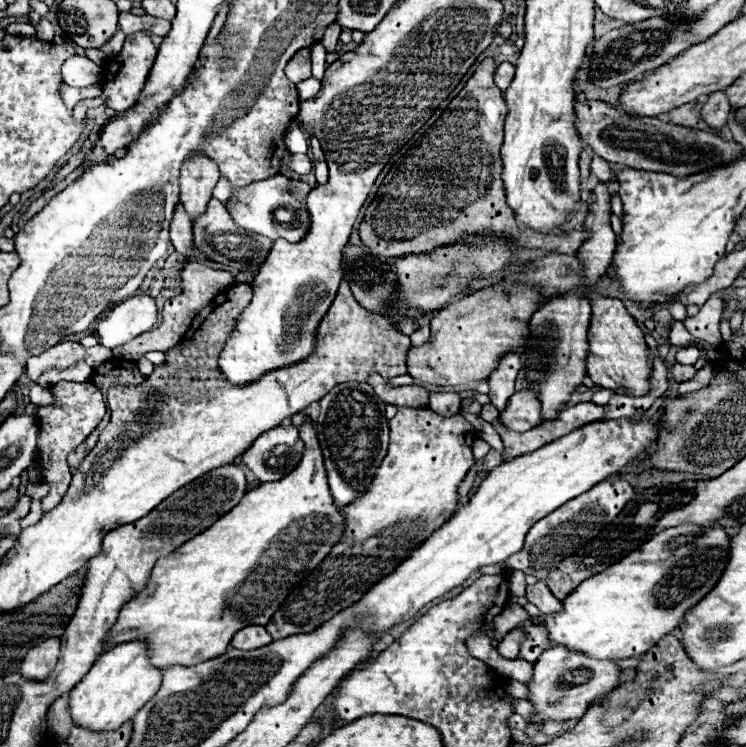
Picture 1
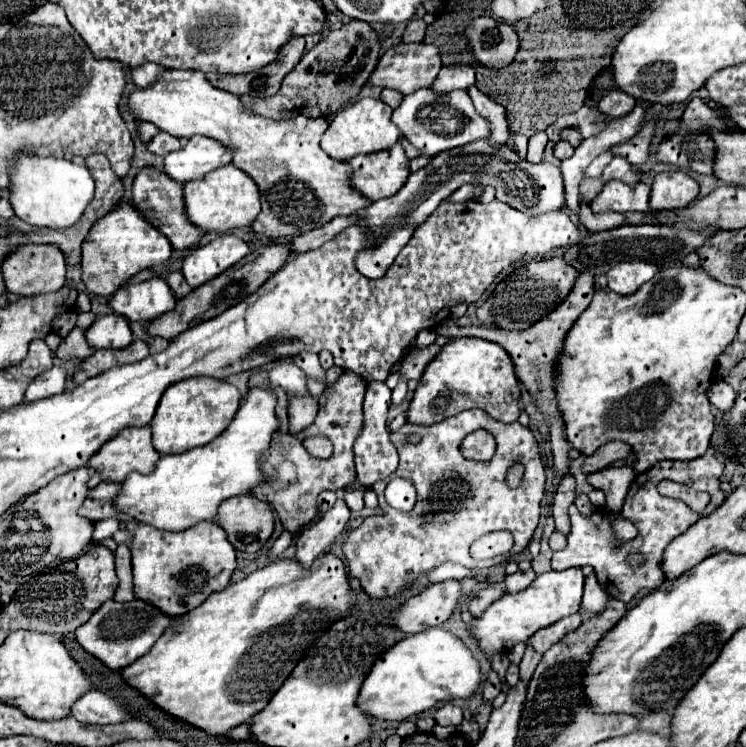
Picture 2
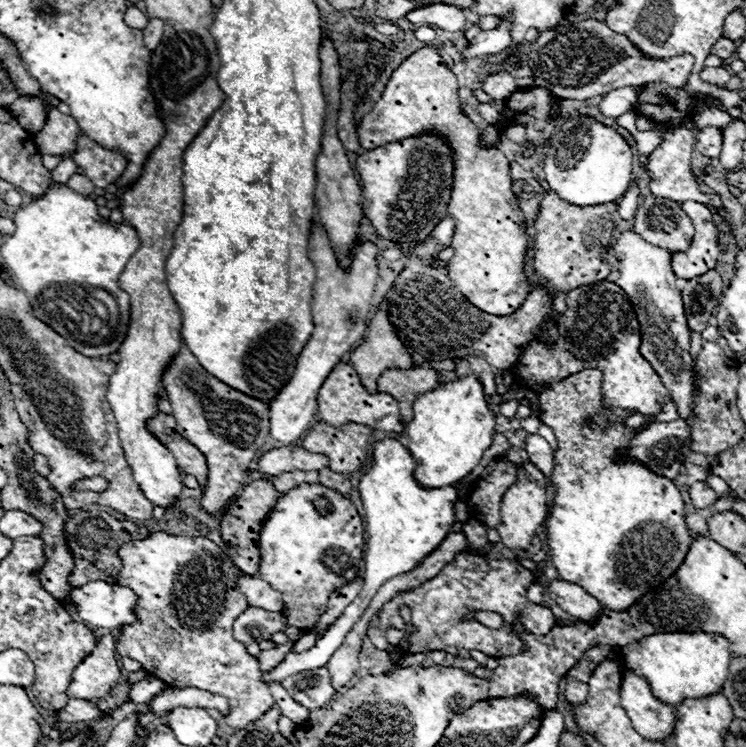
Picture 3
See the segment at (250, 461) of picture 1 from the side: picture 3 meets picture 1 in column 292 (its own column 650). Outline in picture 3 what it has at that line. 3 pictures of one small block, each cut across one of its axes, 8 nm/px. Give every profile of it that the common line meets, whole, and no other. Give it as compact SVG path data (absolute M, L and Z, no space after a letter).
M672 420L672 422L656 422L644 428L630 444L628 458L640 460L644 466L648 466L652 472L674 480L680 474L680 468L686 464L686 456L692 452L692 434L684 420Z

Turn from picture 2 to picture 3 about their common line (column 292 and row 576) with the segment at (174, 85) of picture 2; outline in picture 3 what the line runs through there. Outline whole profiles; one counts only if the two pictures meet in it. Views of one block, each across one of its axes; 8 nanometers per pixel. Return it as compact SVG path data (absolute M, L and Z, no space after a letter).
M154 532L146 540L124 544L124 548L120 548L120 558L122 570L116 584L130 588L138 596L134 608L138 622L130 628L122 628L118 636L116 650L122 658L128 656L140 662L144 670L170 686L192 686L226 696L232 704L232 712L225 717L225 721L235 729L245 728L246 724L258 720L264 712L276 706L270 688L260 678L262 674L258 660L250 656L246 646L232 636L232 624L240 612L244 612L248 602L238 590L234 564L220 546L200 536L172 536L166 532Z

